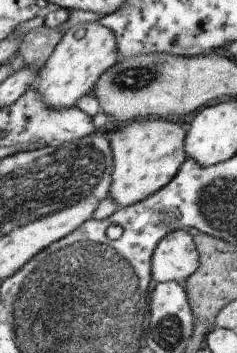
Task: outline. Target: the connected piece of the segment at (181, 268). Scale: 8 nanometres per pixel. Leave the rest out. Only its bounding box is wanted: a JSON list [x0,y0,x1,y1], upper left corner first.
[152,229,202,284]

